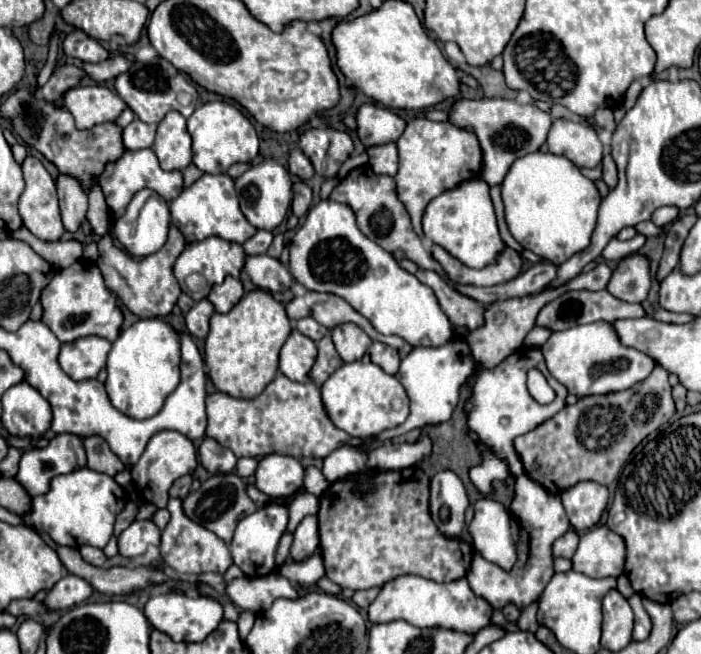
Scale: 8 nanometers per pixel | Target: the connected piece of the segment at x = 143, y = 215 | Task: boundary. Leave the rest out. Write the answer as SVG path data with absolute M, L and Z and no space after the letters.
M141 189L129 203L125 215L117 219L113 225L115 239L135 257L147 257L151 253L157 253L167 241L167 231L169 231L169 205L161 197L157 197L157 193L153 193L151 189Z

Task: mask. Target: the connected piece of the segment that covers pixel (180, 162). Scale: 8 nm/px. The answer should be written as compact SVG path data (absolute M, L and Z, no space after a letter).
M169 111L157 127L153 151L165 171L183 171L193 157L187 119L177 111Z

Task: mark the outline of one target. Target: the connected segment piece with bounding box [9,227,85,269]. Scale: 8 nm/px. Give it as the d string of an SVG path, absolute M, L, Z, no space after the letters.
M21 227L21 229L17 229L17 233L9 233L9 235L29 243L33 247L33 251L37 255L41 255L47 263L51 263L55 269L65 269L65 267L73 265L75 261L83 259L85 243L77 241L77 239L47 243L47 241L41 241L41 239L33 237L33 233L29 233L25 227Z

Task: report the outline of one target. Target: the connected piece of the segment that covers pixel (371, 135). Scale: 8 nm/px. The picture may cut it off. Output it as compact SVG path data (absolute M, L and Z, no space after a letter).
M361 105L357 115L357 135L365 147L397 141L405 129L405 121L379 105Z

